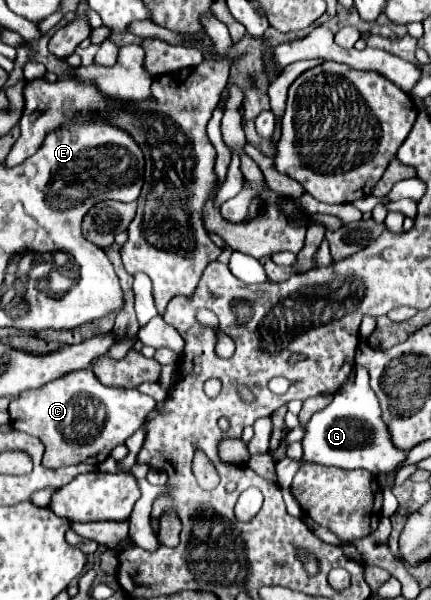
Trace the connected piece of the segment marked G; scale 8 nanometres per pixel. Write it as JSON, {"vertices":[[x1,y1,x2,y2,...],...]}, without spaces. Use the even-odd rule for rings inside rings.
{"vertices":[[356,366,352,370,350,380,334,396,334,400,324,410,316,412,306,424,300,424,298,416,288,412,286,414,286,426,288,428,304,428,304,438,302,438,304,456,302,456,300,462,294,462,290,458,284,458,284,460,276,462,276,478,278,478,278,484,280,484,282,490,286,490,286,492,290,490,292,478,304,462,316,462,316,464,324,464,324,466,338,466,338,468,344,468,344,470,366,468,374,476,386,476,386,482,388,482,382,488,381,516,390,518,396,513,399,503,392,493,392,482,394,482,398,466,406,460,408,452,400,450,392,444,388,426,382,420,382,412,380,412,380,404,376,400,376,394,368,386,368,370,366,368]]}

